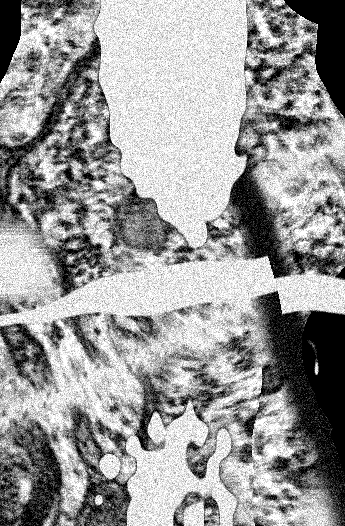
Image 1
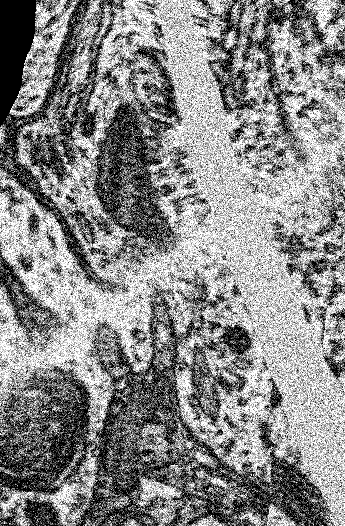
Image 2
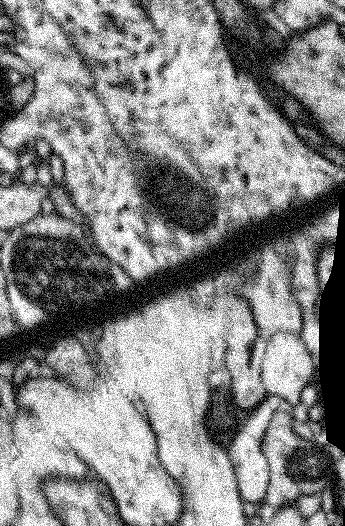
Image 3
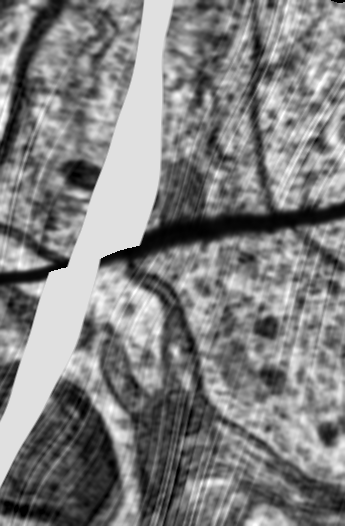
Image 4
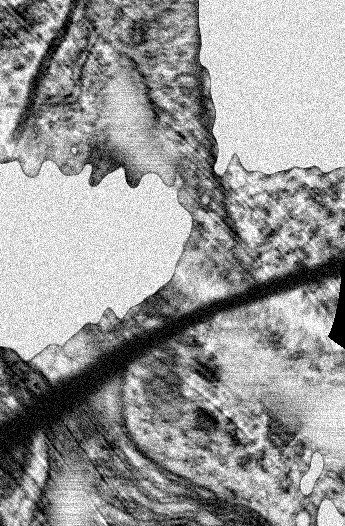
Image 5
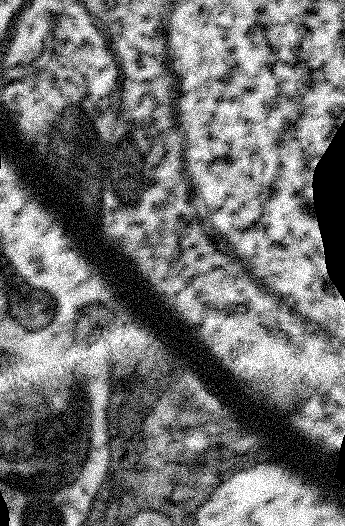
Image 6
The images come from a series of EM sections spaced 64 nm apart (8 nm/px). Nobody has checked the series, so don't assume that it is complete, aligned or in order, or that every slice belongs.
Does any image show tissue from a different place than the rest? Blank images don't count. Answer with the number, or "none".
3

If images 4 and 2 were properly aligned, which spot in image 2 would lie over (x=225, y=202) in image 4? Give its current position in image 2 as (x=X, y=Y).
(x=242, y=145)

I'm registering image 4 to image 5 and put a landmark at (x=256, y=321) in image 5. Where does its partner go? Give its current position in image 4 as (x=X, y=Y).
(x=301, y=270)

